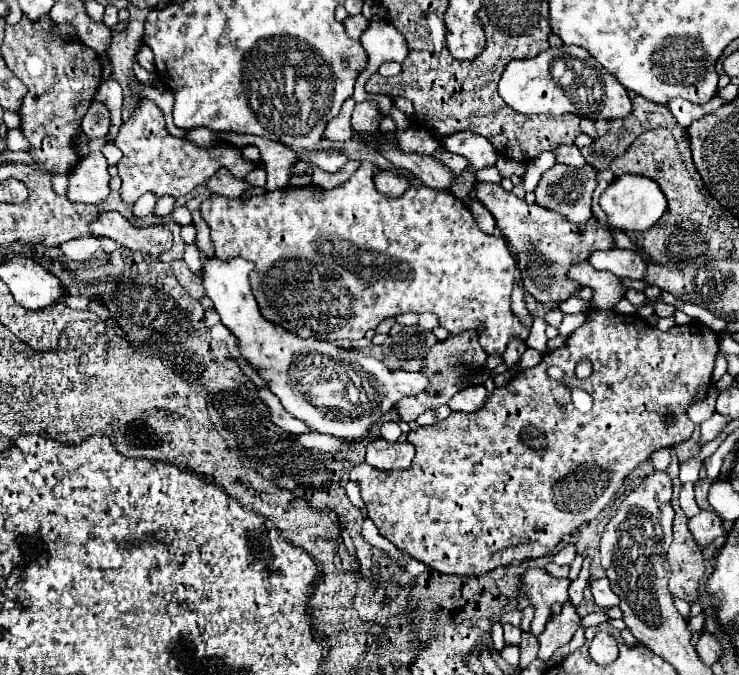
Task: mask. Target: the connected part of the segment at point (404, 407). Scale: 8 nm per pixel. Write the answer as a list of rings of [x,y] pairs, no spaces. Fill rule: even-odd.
[[[467,330],[467,332],[461,332],[457,336],[449,336],[443,342],[437,342],[425,354],[423,366],[421,366],[421,372],[429,378],[429,386],[421,394],[417,394],[417,396],[405,396],[405,398],[401,398],[397,402],[399,418],[403,422],[413,422],[425,410],[431,410],[431,408],[437,408],[441,404],[447,404],[455,392],[463,390],[467,386],[473,386],[473,380],[469,380],[469,378],[457,378],[457,372],[451,372],[451,370],[455,370],[455,368],[475,368],[475,370],[479,370],[479,368],[485,366],[485,362],[487,362],[487,352],[481,348],[479,336],[477,336],[475,330]]]

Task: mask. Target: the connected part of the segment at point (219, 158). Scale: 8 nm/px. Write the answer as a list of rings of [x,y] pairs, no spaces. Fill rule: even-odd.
[[[139,100],[133,108],[133,114],[127,122],[121,124],[119,134],[115,138],[117,148],[123,152],[119,160],[119,178],[121,178],[121,200],[133,206],[145,192],[155,194],[157,198],[169,194],[173,198],[185,196],[195,190],[199,184],[209,180],[219,168],[227,168],[235,178],[245,178],[257,164],[241,158],[241,150],[237,146],[217,146],[211,150],[203,150],[193,146],[185,138],[175,138],[165,130],[163,112],[151,100]]]

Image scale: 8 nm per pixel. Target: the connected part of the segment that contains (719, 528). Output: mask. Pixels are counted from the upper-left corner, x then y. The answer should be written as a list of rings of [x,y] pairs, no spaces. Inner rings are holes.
[[[701,510],[701,514],[693,516],[689,522],[687,522],[695,542],[699,548],[705,548],[709,544],[713,544],[715,538],[723,536],[723,520],[715,514],[715,512],[709,512],[709,510]]]

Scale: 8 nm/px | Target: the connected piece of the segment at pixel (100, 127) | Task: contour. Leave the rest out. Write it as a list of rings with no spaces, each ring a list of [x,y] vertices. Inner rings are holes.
[[[93,102],[83,116],[81,130],[89,138],[103,138],[109,132],[109,110],[101,102]]]

